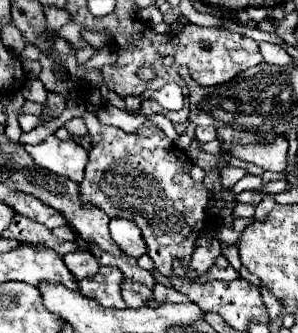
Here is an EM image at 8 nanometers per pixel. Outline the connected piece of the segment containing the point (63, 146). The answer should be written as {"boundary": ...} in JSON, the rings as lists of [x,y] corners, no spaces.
{"boundary":[[[49,135],[39,145],[25,145],[27,153],[37,165],[49,169],[55,175],[63,175],[75,183],[83,181],[83,171],[87,165],[87,151],[75,141],[61,141]]]}

